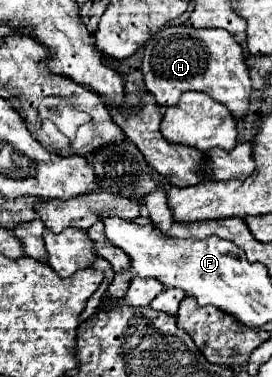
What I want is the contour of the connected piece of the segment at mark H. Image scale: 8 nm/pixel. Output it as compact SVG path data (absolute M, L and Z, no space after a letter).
M167 25L143 47L143 81L159 105L175 105L181 93L201 91L227 105L235 119L247 115L251 79L241 45L223 29L195 29L191 25Z

